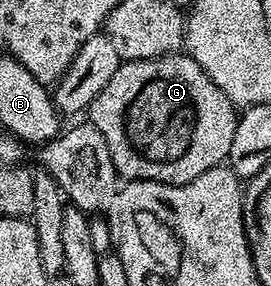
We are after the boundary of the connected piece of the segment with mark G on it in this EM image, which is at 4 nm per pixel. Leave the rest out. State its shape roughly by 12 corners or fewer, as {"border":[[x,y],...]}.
{"border":[[188,54],[124,61],[89,103],[122,181],[228,161],[238,109]]}

